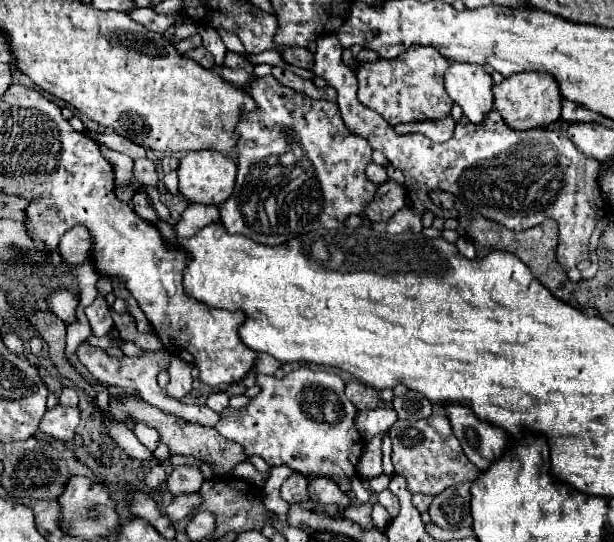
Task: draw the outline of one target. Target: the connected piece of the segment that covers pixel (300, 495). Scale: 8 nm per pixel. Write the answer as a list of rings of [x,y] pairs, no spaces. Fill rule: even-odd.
[[[292,474],[284,480],[282,488],[280,488],[280,494],[286,502],[290,504],[298,504],[298,502],[304,502],[308,500],[308,480],[302,476],[302,474]]]

